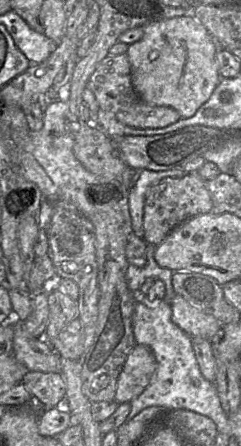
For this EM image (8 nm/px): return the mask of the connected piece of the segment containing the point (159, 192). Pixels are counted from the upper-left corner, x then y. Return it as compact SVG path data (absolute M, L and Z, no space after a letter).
M187 173L182 177L164 178L151 186L145 197L143 239L147 244L158 245L183 221L202 214L211 213L213 207L206 180L198 173Z

